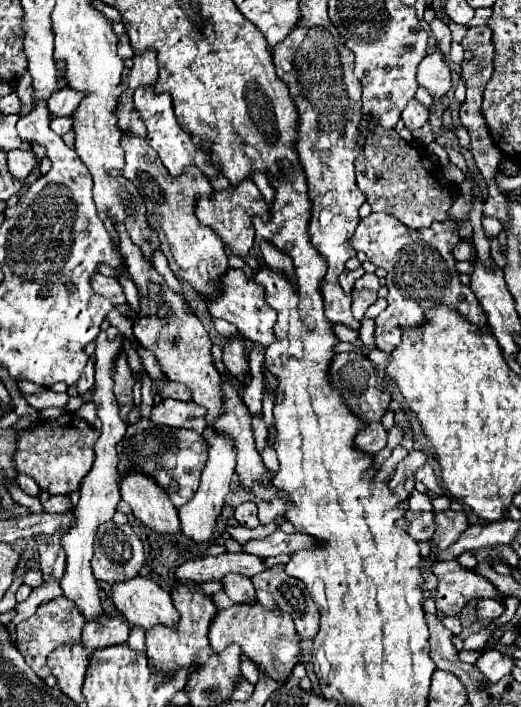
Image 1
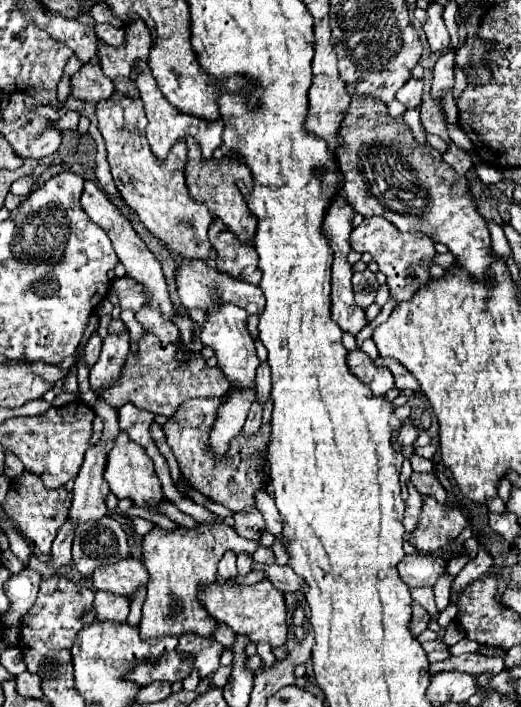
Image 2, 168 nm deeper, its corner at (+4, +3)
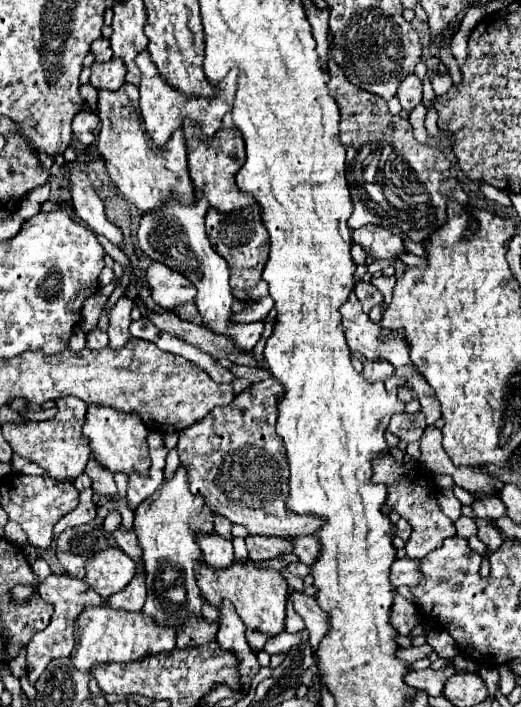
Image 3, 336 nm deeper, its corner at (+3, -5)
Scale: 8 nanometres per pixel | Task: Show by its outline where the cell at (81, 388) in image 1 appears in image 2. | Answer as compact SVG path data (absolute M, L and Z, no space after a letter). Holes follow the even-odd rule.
M93 334L93 336L89 338L89 342L87 342L87 346L85 346L85 360L87 360L87 366L89 366L89 368L97 362L97 358L99 358L99 354L101 354L101 344L103 344L103 338L101 338L101 336Z

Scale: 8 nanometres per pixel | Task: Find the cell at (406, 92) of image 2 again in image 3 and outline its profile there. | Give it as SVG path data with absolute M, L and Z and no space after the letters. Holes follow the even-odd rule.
M414 74L406 76L404 82L398 88L398 100L404 110L412 112L422 102L422 80L418 80Z

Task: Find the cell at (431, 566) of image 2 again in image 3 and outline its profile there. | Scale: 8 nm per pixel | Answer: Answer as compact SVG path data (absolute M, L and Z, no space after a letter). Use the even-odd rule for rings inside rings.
M400 558L394 560L390 568L390 582L398 586L416 586L420 584L420 570L418 570L420 560L410 560L410 558Z

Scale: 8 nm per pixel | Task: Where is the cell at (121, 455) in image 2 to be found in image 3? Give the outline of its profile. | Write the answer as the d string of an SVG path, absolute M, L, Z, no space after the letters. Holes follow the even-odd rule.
M92 404L88 406L86 424L82 432L84 436L90 438L94 460L100 462L108 472L112 474L122 472L126 476L132 476L136 472L138 476L148 476L148 468L150 468L150 456L148 456L148 444L146 444L148 428L136 414L124 414L112 408Z

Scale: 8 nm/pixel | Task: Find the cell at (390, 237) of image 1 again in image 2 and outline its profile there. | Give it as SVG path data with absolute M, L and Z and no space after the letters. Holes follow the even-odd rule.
M381 216L365 218L351 232L351 248L357 252L369 252L373 256L373 260L379 264L379 270L387 276L387 286L391 288L391 294L397 302L409 300L419 288L423 288L431 280L429 266L431 258L435 256L433 240L427 240L427 236L419 236L419 232L399 232L389 220L383 220Z

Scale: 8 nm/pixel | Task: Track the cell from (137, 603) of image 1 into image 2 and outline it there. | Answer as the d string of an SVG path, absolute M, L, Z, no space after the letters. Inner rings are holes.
M129 556L129 558L117 560L115 564L109 564L105 568L97 568L93 572L91 580L93 580L95 590L107 590L113 594L133 598L135 590L141 584L147 584L149 574L141 560Z

